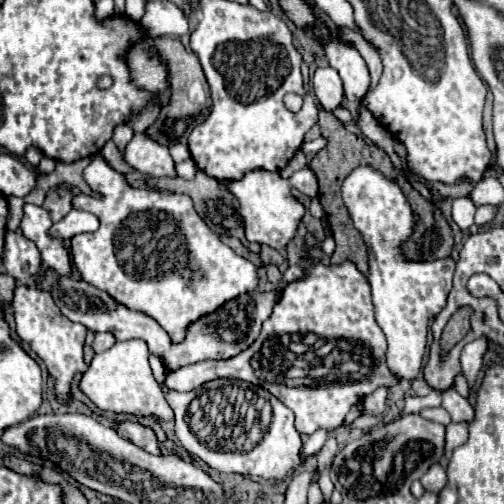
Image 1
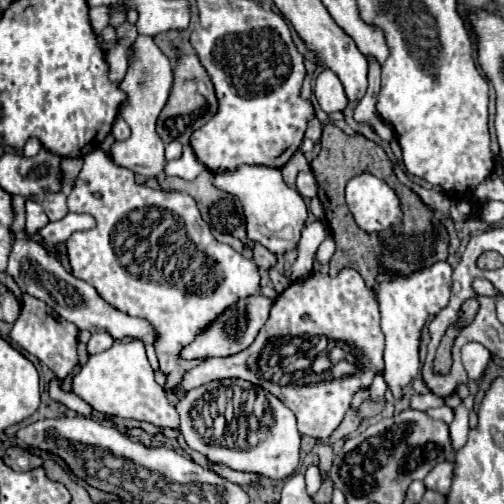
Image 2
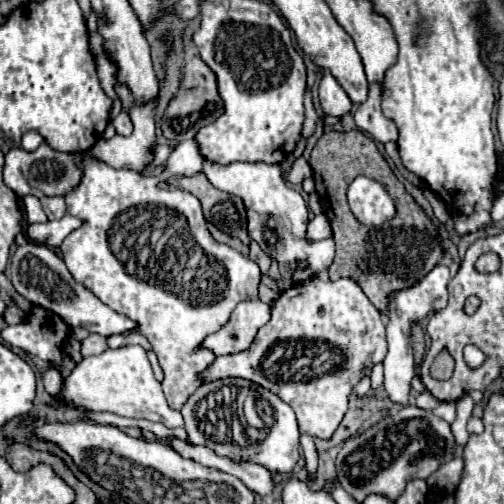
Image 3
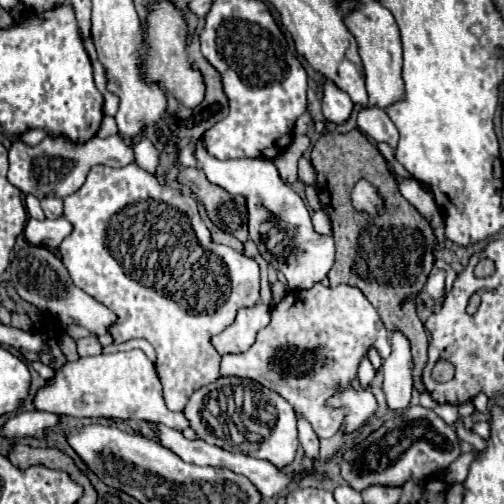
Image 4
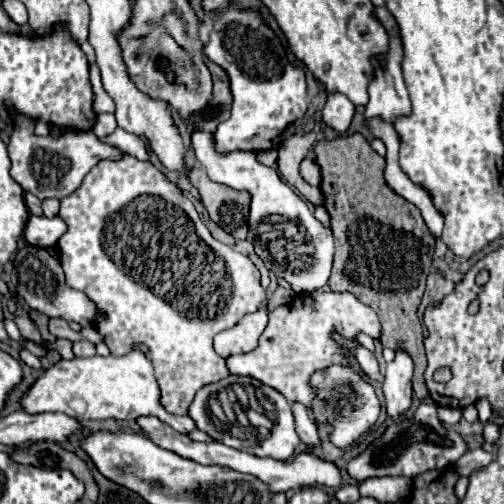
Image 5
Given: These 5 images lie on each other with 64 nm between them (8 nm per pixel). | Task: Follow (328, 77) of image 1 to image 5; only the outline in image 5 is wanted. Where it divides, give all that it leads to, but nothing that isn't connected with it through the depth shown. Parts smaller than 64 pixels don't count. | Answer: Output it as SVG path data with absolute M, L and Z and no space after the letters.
M330 94L322 110L322 120L336 134L346 134L354 118L354 104L344 94Z

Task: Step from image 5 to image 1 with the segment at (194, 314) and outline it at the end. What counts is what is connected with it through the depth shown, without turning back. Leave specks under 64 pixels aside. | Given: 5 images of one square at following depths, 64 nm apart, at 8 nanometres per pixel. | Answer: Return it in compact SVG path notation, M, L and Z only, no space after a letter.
M100 152L92 156L82 176L92 192L100 194L100 198L78 194L74 196L72 206L76 210L92 212L100 220L100 228L92 234L80 234L72 238L70 256L74 268L84 282L108 292L108 296L112 296L118 304L152 316L168 332L172 344L180 344L180 340L184 340L184 332L188 332L188 324L192 324L192 320L200 320L200 316L216 312L220 304L258 288L256 266L218 240L218 236L196 214L190 196L155 188L134 188L128 184L124 174L116 172L104 160Z

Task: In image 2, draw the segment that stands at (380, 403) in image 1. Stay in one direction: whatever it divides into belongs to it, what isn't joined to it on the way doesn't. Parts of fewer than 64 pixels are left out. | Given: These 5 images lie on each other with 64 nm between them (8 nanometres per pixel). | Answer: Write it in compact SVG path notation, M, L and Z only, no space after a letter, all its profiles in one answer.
M378 372L378 374L374 376L374 382L370 384L370 398L372 398L372 400L378 400L378 402L382 402L382 400L384 400L386 390L388 390L388 386L386 386L386 382L384 382L382 374Z

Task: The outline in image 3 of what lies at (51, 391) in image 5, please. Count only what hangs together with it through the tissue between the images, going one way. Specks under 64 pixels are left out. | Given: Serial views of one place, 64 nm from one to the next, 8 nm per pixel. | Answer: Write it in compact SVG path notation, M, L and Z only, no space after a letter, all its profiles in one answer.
M122 346L116 350L106 350L98 356L88 356L78 362L72 372L64 378L60 394L52 396L52 408L76 408L90 412L112 412L126 418L144 418L152 422L162 422L168 428L180 428L184 418L174 412L162 394L160 382L154 378L150 360L142 346Z

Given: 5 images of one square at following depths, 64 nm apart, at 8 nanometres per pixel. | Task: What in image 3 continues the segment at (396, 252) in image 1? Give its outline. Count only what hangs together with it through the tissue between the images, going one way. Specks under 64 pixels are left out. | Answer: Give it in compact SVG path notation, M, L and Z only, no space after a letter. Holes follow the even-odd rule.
M358 176L348 188L350 210L362 224L380 226L394 216L394 202L382 184L366 176ZM438 264L422 282L414 284L408 290L396 292L392 296L392 302L388 304L388 316L386 316L386 336L388 336L388 354L384 358L384 390L388 392L388 398L394 404L406 404L410 394L410 382L416 374L414 370L414 358L412 358L412 340L410 340L410 324L422 320L428 312L436 312L446 306L448 302L448 280L450 272L446 266Z

